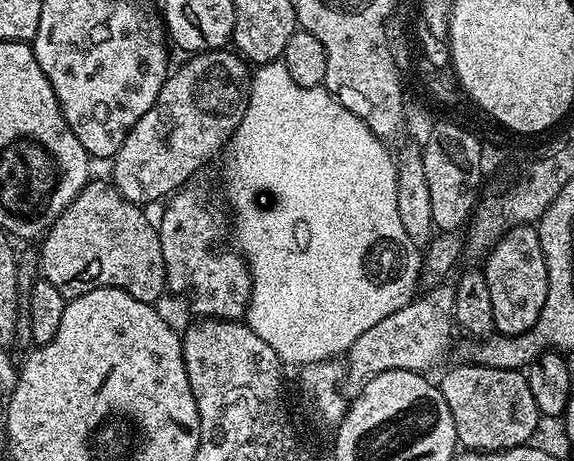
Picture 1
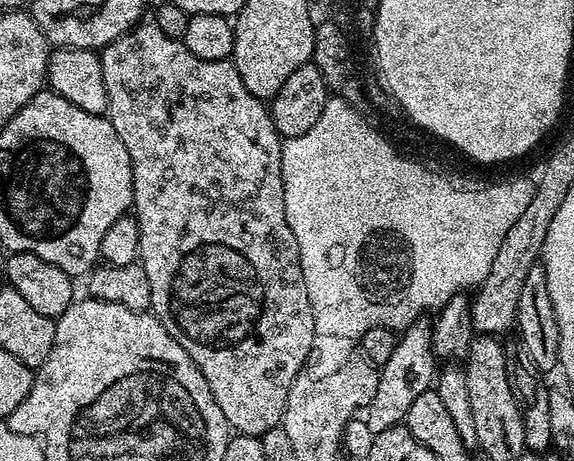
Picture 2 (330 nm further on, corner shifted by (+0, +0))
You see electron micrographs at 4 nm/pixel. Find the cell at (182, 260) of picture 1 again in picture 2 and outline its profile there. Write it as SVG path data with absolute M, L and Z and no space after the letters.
M154 22L137 24L124 36L119 36L114 42L99 49L98 55L102 66L102 82L106 82L108 99L106 118L114 126L114 134L122 138L126 154L130 154L132 208L140 227L138 263L146 270L146 278L150 278L152 295L150 311L162 322L162 326L166 326L166 330L178 342L178 346L182 346L182 350L190 354L198 370L202 370L202 378L206 378L214 394L214 402L218 402L218 410L222 410L229 429L242 436L267 437L266 434L271 428L281 427L290 386L298 370L302 370L302 366L308 360L318 335L314 326L314 310L310 306L310 298L306 294L306 282L302 278L298 242L286 218L282 182L282 137L276 131L269 105L254 94L250 94L250 90L246 90L246 82L242 82L231 59L198 58L198 54L190 54L190 50L186 50L183 40L175 40L162 34L162 30L158 30Z

